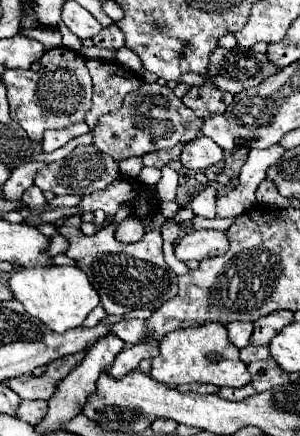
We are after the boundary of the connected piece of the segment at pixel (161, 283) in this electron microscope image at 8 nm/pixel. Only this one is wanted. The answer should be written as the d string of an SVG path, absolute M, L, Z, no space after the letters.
M71 216L58 232L61 232L69 240L69 258L77 260L79 268L89 276L93 288L97 290L101 304L107 314L125 314L135 308L149 308L157 310L167 300L177 296L177 276L169 270L169 266L163 260L163 240L159 232L147 232L139 242L135 244L121 244L115 240L115 228L117 222L103 226L97 234L85 236L81 230L81 218Z

